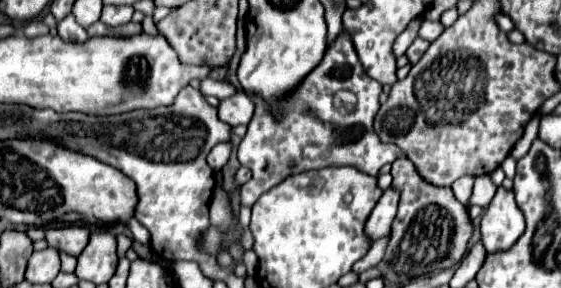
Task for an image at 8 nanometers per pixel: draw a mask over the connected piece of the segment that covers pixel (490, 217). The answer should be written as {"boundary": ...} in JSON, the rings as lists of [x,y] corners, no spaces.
{"boundary":[[[499,186],[495,198],[481,216],[481,242],[487,252],[511,248],[525,232],[525,216],[513,200],[513,192]]]}

